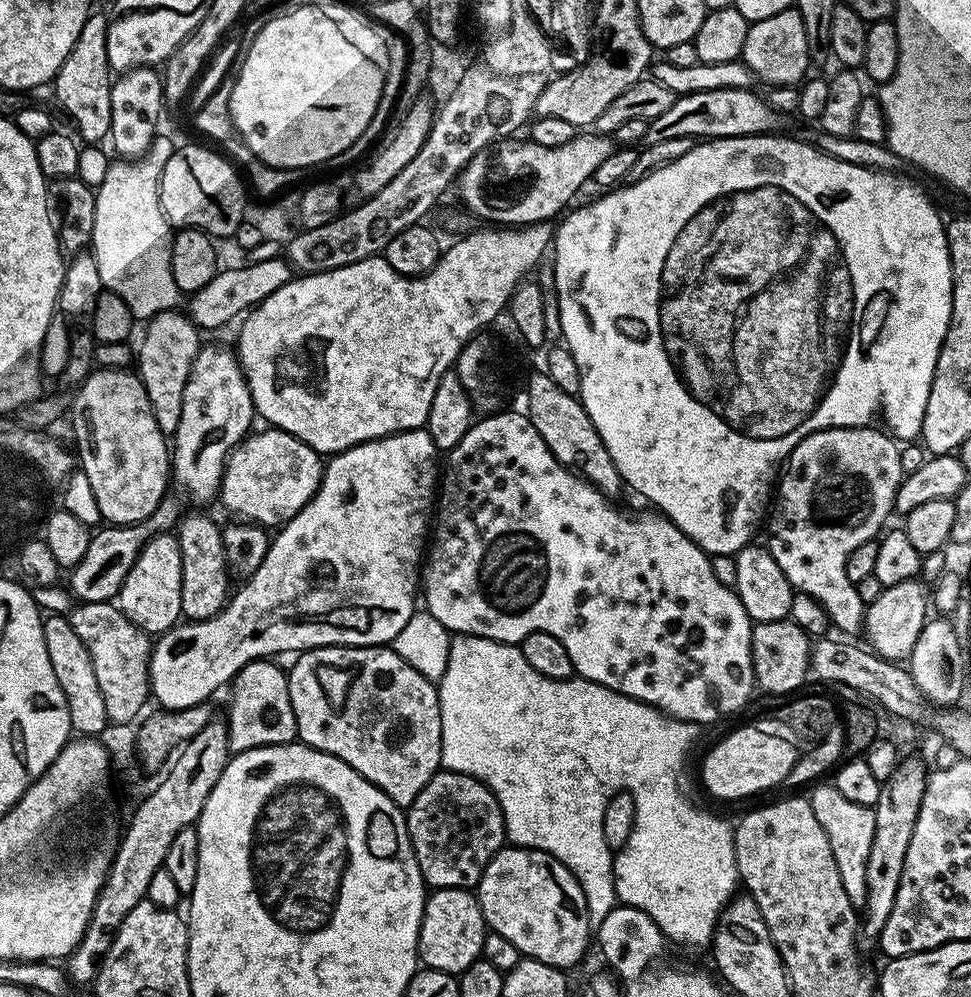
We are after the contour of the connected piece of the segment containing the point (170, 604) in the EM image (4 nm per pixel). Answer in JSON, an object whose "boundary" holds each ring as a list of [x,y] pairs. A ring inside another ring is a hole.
{"boundary":[[[157,534],[138,554],[126,582],[122,582],[118,597],[120,611],[149,634],[163,634],[176,627],[181,619],[182,558],[175,535]]]}

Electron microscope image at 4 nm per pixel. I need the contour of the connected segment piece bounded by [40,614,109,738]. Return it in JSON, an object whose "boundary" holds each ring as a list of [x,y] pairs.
{"boundary":[[[48,614],[43,617],[40,636],[46,642],[46,654],[50,658],[50,666],[54,669],[54,678],[58,678],[58,686],[62,686],[62,694],[66,694],[66,706],[70,710],[70,722],[73,733],[84,738],[96,738],[103,728],[109,727],[106,714],[106,701],[102,699],[102,690],[98,687],[98,678],[94,674],[94,662],[90,662],[90,650],[78,638],[71,619],[64,614]]]}

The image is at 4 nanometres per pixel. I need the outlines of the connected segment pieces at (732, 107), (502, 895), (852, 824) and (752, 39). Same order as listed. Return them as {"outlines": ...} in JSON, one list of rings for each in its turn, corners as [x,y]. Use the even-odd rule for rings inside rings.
{"outlines":[[[[723,88],[700,90],[694,94],[677,96],[666,110],[648,125],[648,144],[657,144],[670,138],[719,138],[721,136],[762,136],[775,133],[786,120],[785,113],[777,112],[763,95],[752,88]]],[[[505,846],[496,853],[482,874],[480,883],[474,889],[474,895],[480,902],[485,925],[491,931],[510,938],[518,946],[521,957],[548,963],[552,967],[568,970],[571,964],[579,965],[585,959],[588,948],[588,907],[582,894],[582,886],[574,874],[558,858],[536,848],[518,848]]],[[[820,782],[812,790],[807,802],[814,810],[814,818],[818,818],[818,826],[822,826],[822,830],[826,830],[826,838],[830,838],[830,850],[834,850],[834,862],[838,862],[838,874],[842,878],[846,898],[850,898],[853,908],[863,909],[866,902],[866,858],[870,858],[870,842],[874,842],[875,811],[858,806],[858,802],[848,801],[836,789],[835,783]]],[[[793,6],[774,14],[774,18],[762,18],[749,23],[742,59],[757,81],[765,80],[768,86],[799,85],[810,72],[810,53],[806,42],[806,26],[802,26],[802,14],[798,14]]]]}

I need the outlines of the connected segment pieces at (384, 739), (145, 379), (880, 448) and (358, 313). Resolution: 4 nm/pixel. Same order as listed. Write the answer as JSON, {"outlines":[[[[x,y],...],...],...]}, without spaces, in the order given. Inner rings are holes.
{"outlines":[[[[330,646],[329,648],[309,648],[306,652],[301,652],[295,657],[292,669],[287,669],[288,689],[290,690],[290,706],[294,706],[294,718],[296,719],[296,734],[299,743],[308,745],[309,748],[317,748],[319,752],[328,752],[334,758],[346,762],[362,778],[366,778],[378,790],[382,790],[393,800],[402,810],[406,810],[422,794],[422,790],[434,778],[434,774],[441,771],[440,751],[442,750],[442,714],[440,713],[440,693],[437,685],[428,680],[406,658],[402,658],[390,646],[377,646],[374,648],[341,648],[340,646]]],[[[180,310],[157,312],[147,321],[146,327],[148,329],[140,340],[140,350],[138,346],[134,364],[142,386],[146,386],[146,398],[150,398],[150,410],[154,410],[158,430],[162,430],[165,437],[172,438],[178,430],[178,418],[182,418],[182,390],[186,390],[186,378],[201,350],[202,332]]],[[[872,427],[823,428],[806,438],[802,438],[802,442],[798,442],[798,446],[794,446],[794,450],[783,465],[782,475],[778,480],[778,491],[775,493],[774,503],[771,505],[770,515],[766,520],[766,528],[768,524],[768,541],[766,541],[768,553],[772,555],[774,562],[778,562],[778,566],[782,566],[782,574],[786,574],[786,578],[797,593],[805,592],[810,599],[817,600],[824,607],[825,614],[832,619],[833,626],[840,631],[837,632],[840,634],[848,634],[844,632],[859,633],[864,627],[865,605],[859,601],[860,595],[856,589],[856,584],[850,582],[850,578],[846,578],[846,558],[850,558],[850,554],[854,554],[854,550],[858,550],[858,546],[862,546],[862,542],[876,540],[881,535],[882,529],[885,527],[883,524],[887,522],[888,515],[893,515],[898,486],[905,478],[902,470],[902,458],[900,457],[901,445],[887,431],[881,430],[879,432],[878,429]]],[[[541,222],[539,224],[525,224],[523,226],[480,226],[475,230],[471,231],[468,235],[463,235],[459,238],[453,239],[452,245],[445,247],[440,254],[440,260],[437,262],[431,270],[425,276],[403,276],[398,274],[394,270],[394,266],[390,266],[390,262],[386,262],[383,255],[371,256],[366,258],[362,262],[354,262],[350,266],[342,266],[341,268],[335,268],[329,272],[314,272],[311,274],[300,274],[295,278],[291,279],[288,284],[282,286],[281,289],[275,290],[269,297],[266,297],[260,304],[253,307],[251,311],[243,317],[244,325],[240,328],[240,337],[237,338],[236,344],[234,343],[234,351],[240,361],[240,366],[244,370],[244,377],[248,383],[248,389],[252,395],[252,407],[255,415],[260,416],[267,422],[271,427],[280,428],[284,432],[294,434],[302,442],[306,442],[315,450],[315,452],[321,454],[335,454],[337,452],[345,452],[348,448],[352,448],[355,444],[364,444],[367,440],[381,440],[383,436],[392,436],[396,432],[411,432],[414,428],[424,428],[428,422],[428,415],[430,414],[430,402],[434,402],[434,390],[438,390],[438,382],[449,370],[455,365],[458,354],[466,346],[466,342],[471,340],[473,336],[477,335],[492,319],[495,318],[499,312],[503,313],[508,307],[508,301],[511,300],[514,290],[520,285],[525,279],[524,276],[536,263],[541,263],[544,260],[543,251],[546,250],[548,245],[551,245],[554,240],[554,228],[551,223]]]]}

